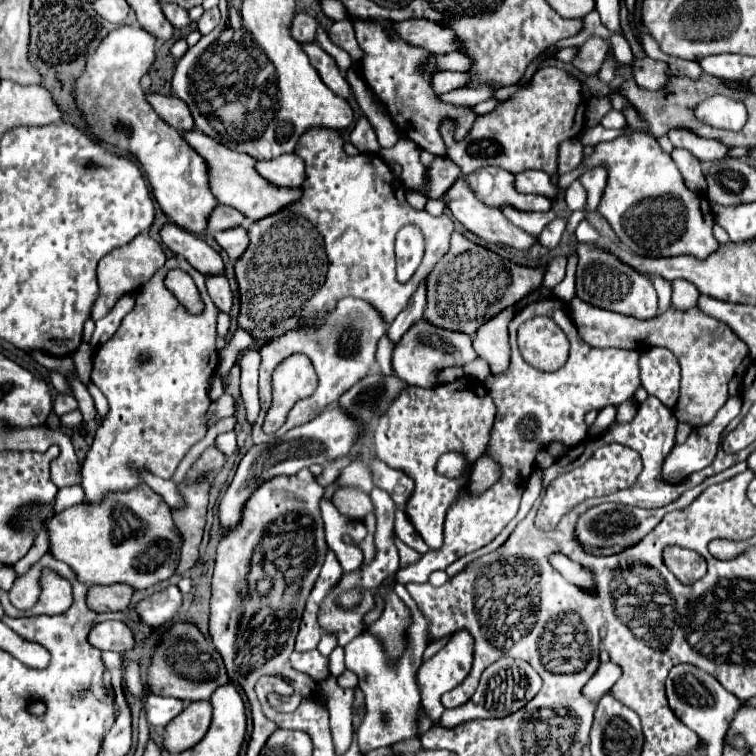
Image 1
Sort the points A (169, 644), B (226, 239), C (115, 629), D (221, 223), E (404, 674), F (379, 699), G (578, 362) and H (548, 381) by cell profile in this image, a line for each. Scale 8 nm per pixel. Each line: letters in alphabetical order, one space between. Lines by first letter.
A
B
C
D
E F
G H

